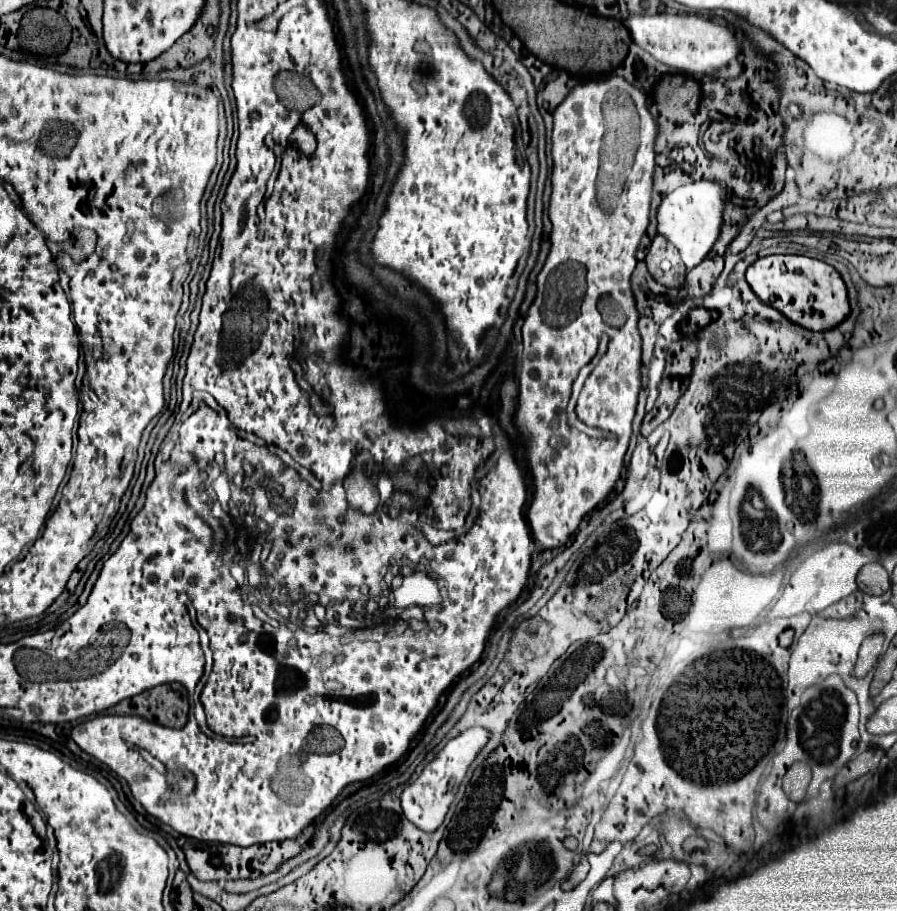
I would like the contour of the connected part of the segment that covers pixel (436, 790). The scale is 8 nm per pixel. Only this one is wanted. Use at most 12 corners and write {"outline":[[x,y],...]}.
{"outline":[[467,729],[401,795],[413,825],[443,823],[469,765],[489,743]]}

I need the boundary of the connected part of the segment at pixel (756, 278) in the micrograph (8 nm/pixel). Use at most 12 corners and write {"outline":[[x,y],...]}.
{"outline":[[769,255],[747,283],[811,331],[849,313],[839,271],[803,255]]}

